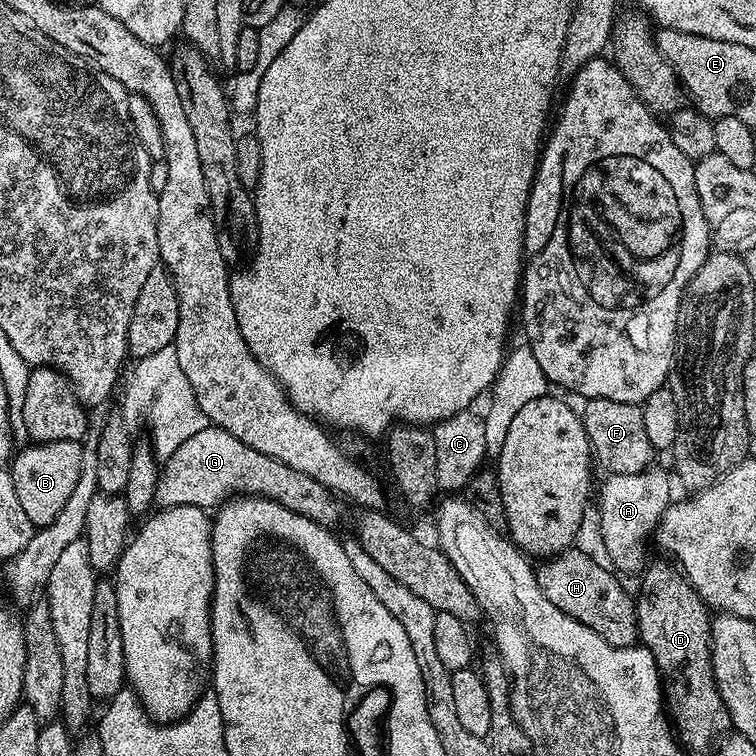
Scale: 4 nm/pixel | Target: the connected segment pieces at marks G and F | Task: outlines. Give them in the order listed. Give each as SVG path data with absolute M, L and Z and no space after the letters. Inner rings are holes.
M215 426L198 430L198 434L194 434L194 438L186 438L186 442L182 442L182 446L178 446L178 450L174 450L174 454L170 454L170 458L163 461L157 478L155 503L160 508L194 506L212 510L237 494L265 496L268 500L273 500L294 510L294 514L302 514L302 518L310 518L310 522L320 524L323 528L331 529L336 526L332 524L336 524L340 520L341 501L330 489L322 486L322 482L314 482L314 478L310 478L310 474L302 474L302 470L294 470L292 467L286 466L286 462L278 462L278 458L270 458L266 454L258 454L258 450L250 450L250 446L246 446L246 442L238 442L238 438L234 438L234 434L230 434L225 428Z
M594 398L584 400L582 419L588 440L592 444L595 459L605 468L605 473L638 474L649 467L654 460L654 450L650 446L650 438L646 434L646 426L642 419L639 404L630 402L612 402L610 398Z

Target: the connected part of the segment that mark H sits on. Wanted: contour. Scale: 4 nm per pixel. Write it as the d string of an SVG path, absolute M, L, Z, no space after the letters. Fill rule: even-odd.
M573 546L567 552L545 559L541 563L544 565L536 568L538 586L562 614L570 614L570 618L582 622L582 626L590 626L590 630L594 630L598 638L606 638L610 646L633 647L640 639L635 599L628 597L627 590L603 563L600 565L594 557L578 549Z

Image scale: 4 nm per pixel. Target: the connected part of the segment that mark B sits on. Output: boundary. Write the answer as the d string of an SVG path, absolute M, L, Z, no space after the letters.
M63 440L45 444L29 443L15 453L10 461L10 471L14 480L15 493L27 517L36 528L45 528L66 506L74 486L78 486L78 474L82 474L84 450L81 441Z

